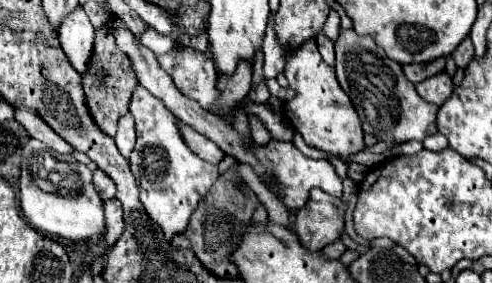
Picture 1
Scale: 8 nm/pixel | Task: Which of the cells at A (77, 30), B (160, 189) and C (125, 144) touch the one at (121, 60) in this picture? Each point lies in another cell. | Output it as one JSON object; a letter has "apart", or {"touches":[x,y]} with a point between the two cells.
{"A":{"touches":[90,54]},"B":{"touches":[130,98]},"C":{"touches":[118,122]}}

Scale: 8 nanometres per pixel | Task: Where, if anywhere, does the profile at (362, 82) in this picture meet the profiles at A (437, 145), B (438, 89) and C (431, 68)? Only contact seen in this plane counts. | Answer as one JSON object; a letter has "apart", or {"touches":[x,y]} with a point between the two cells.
{"A":{"touches":[429,135]},"B":{"touches":[424,99]},"C":{"touches":[406,76]}}

